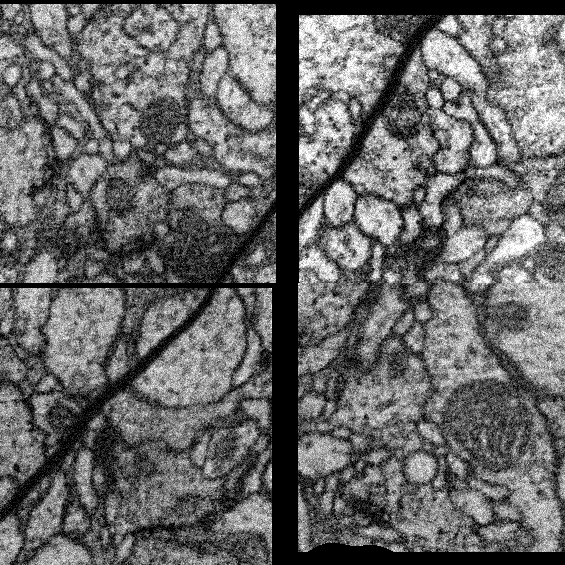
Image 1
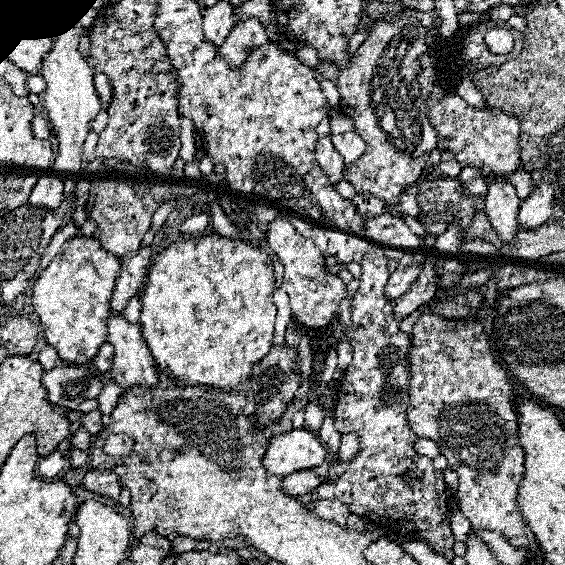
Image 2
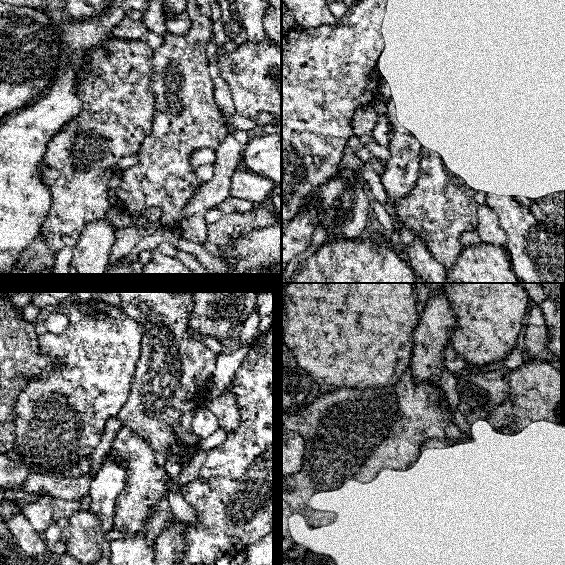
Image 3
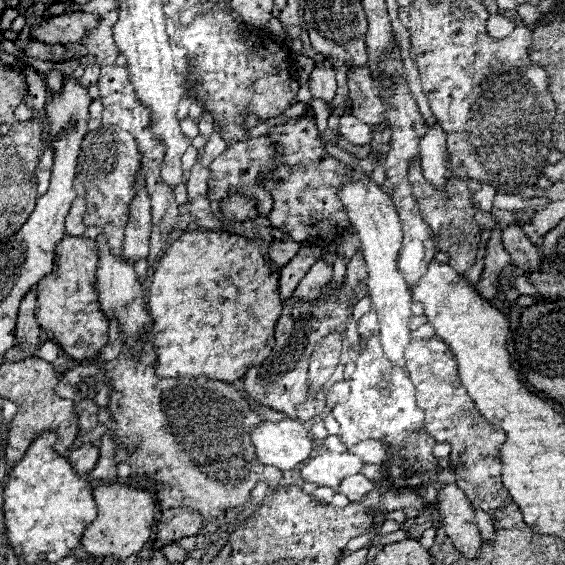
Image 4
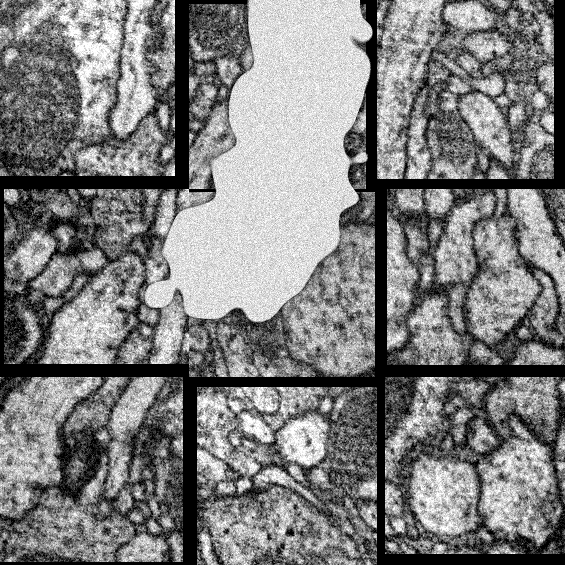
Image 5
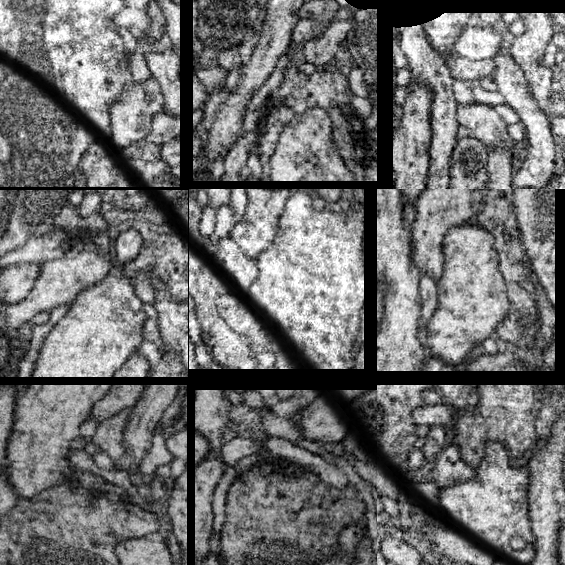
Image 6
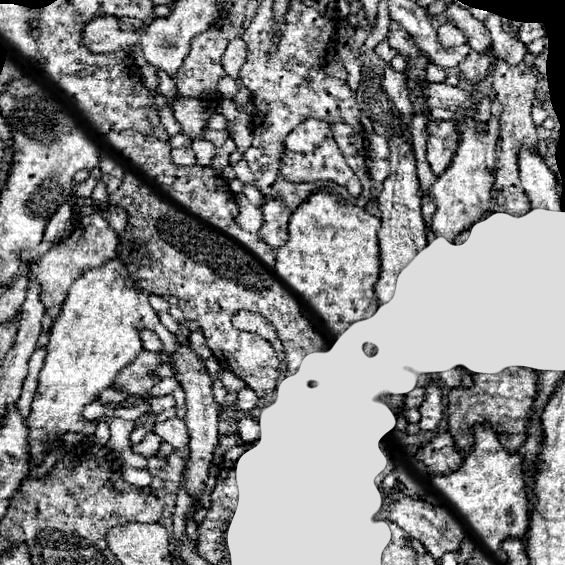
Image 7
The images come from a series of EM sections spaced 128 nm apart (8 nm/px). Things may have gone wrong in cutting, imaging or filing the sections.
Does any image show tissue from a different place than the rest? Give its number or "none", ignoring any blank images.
none

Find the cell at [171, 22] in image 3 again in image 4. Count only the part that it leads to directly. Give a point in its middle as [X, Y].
[367, 325]

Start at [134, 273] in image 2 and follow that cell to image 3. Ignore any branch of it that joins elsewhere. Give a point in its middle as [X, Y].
[422, 261]

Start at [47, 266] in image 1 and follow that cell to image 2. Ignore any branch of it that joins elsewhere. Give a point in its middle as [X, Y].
[47, 193]

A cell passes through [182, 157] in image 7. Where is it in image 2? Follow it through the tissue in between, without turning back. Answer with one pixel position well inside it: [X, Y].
[350, 146]

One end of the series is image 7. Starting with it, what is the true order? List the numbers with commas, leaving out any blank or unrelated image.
7, 6, 5, 4, 3, 2, 1

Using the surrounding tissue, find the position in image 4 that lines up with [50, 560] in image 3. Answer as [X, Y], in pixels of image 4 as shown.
[503, 268]

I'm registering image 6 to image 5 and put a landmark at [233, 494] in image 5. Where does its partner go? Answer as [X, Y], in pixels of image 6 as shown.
[242, 486]

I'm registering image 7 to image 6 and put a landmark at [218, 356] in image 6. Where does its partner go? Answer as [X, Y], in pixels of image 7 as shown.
[230, 366]

